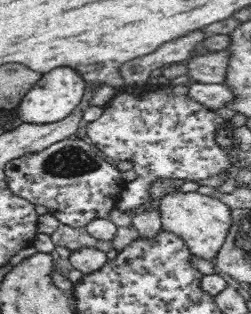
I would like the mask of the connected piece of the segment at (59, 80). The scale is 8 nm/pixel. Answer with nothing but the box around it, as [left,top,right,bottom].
[16,66,87,124]

